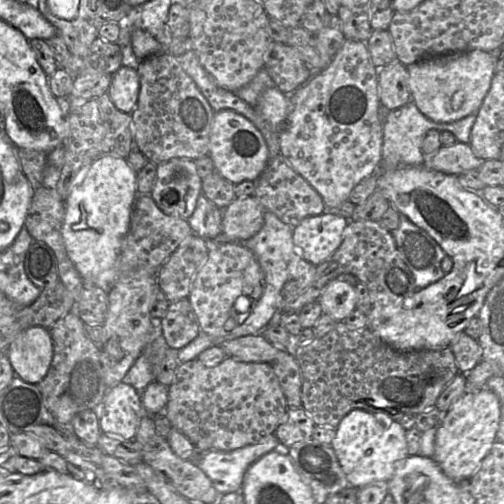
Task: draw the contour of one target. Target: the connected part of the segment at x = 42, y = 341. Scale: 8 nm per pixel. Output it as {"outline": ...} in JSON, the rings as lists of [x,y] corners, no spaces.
{"outline":[[[33,326],[17,335],[6,349],[15,375],[38,384],[47,374],[53,359],[53,340],[48,328]]]}

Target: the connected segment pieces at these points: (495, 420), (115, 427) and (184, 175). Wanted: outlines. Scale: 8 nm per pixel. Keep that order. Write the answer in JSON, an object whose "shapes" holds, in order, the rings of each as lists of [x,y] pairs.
{"shapes":[[[[486,387],[468,389],[446,413],[443,413],[443,421],[436,433],[433,459],[456,483],[471,479],[497,441],[500,420],[500,403],[492,391]]],[[[126,381],[108,389],[98,419],[102,433],[122,440],[135,440],[145,414],[142,395]]],[[[172,158],[157,164],[156,180],[150,196],[165,214],[188,220],[193,214],[197,199],[202,193],[202,178],[196,171],[194,160]]]]}

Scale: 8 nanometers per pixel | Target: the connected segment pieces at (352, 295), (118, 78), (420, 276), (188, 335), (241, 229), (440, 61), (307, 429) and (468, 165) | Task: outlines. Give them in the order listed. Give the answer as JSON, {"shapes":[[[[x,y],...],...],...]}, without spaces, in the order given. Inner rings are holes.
{"shapes":[[[[336,278],[328,282],[318,301],[324,314],[340,322],[356,309],[357,293],[351,284]]],[[[122,65],[112,75],[107,93],[119,110],[130,114],[136,106],[139,89],[140,82],[137,71]]],[[[400,215],[398,228],[390,232],[418,289],[425,288],[446,275],[441,268],[446,253],[425,230]]],[[[188,298],[171,302],[160,324],[167,344],[177,350],[194,340],[201,331]]],[[[254,196],[235,197],[223,209],[222,235],[228,242],[244,242],[262,228],[266,209]]],[[[479,49],[427,57],[406,67],[411,100],[427,118],[439,123],[454,122],[475,114],[496,73],[494,54]]],[[[288,408],[285,418],[275,430],[275,435],[284,447],[289,448],[312,438],[315,425],[304,408]]],[[[457,141],[454,145],[442,145],[433,155],[426,155],[424,166],[450,175],[459,175],[478,169],[482,164],[468,143]]]]}

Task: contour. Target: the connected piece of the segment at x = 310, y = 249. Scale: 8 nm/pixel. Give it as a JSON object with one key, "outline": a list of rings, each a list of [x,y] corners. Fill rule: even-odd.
{"outline":[[[326,209],[320,215],[304,218],[293,228],[293,243],[305,260],[317,266],[341,245],[349,221]]]}

